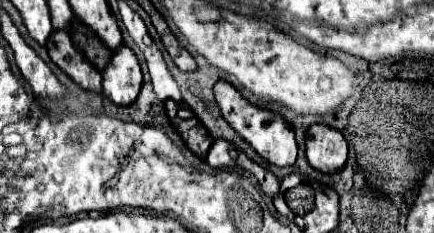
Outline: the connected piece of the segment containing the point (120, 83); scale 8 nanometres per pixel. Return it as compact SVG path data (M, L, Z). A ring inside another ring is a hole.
M123 43L103 69L103 93L117 105L131 105L141 89L141 67L135 53Z

